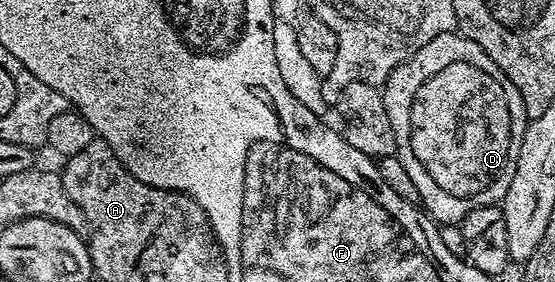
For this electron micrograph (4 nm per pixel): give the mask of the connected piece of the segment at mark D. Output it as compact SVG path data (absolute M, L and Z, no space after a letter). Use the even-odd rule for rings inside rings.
M457 31L444 33L431 39L431 43L419 47L419 51L415 51L415 55L411 55L402 65L391 71L391 75L385 80L383 86L383 96L387 107L387 116L391 119L391 131L395 131L395 143L397 144L395 155L403 163L407 175L411 175L411 183L415 183L415 188L421 196L420 204L432 220L438 223L460 223L471 211L484 205L498 204L504 199L507 195L507 187L511 187L511 175L515 175L515 163L519 159L519 147L523 143L527 118L523 99L519 95L515 83L511 83L511 79L507 79L507 75L503 75L503 71L499 71L499 67L495 67L495 59L491 59L491 55L487 55L487 51L483 51L483 47L479 47L479 43L461 36ZM493 113L505 113L505 119L495 119Z

